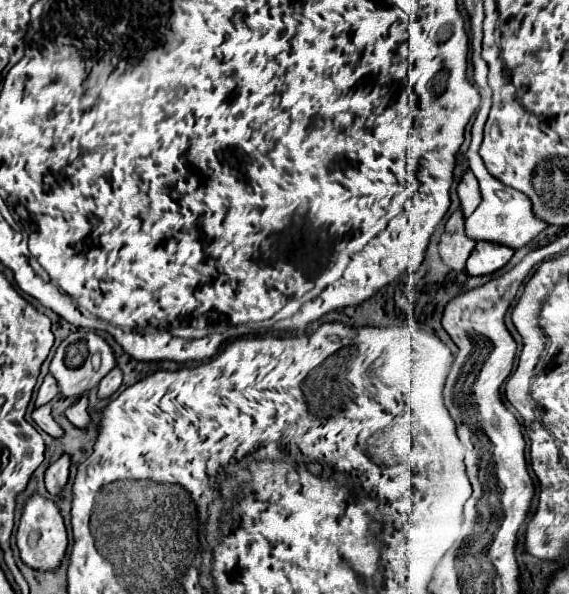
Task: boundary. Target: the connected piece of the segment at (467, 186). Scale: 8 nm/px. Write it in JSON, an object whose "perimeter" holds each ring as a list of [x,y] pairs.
{"perimeter":[[[467,171],[463,175],[463,181],[459,183],[459,199],[461,199],[461,211],[463,211],[463,217],[469,217],[481,203],[481,193],[479,193],[479,183],[477,179],[473,177],[471,171]]]}

